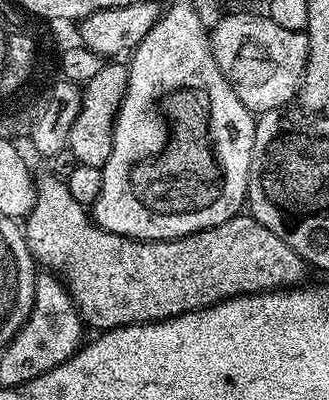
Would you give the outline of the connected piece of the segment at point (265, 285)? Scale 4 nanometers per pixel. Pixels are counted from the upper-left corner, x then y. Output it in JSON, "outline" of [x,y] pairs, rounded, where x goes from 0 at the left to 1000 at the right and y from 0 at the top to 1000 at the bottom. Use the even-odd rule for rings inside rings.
{"outline":[[[155,455],[134,460],[131,468],[125,460],[112,470],[116,503],[103,513],[103,528],[73,558],[73,585],[91,613],[91,635],[119,660],[152,658],[170,668],[188,668],[213,703],[213,708],[207,705],[207,725],[222,738],[237,775],[249,780],[252,800],[264,810],[280,808],[298,818],[301,830],[328,828],[350,818],[404,818],[413,808],[474,808],[483,798],[523,798],[535,788],[568,788],[578,778],[611,778],[620,768],[641,768],[650,758],[675,758],[684,748],[711,748],[723,738],[790,738],[848,723],[894,723],[915,710],[906,705],[927,693],[930,678],[936,680],[930,650],[912,645],[875,613],[863,613],[863,603],[851,603],[851,593],[839,593],[839,583],[827,583],[827,573],[802,573],[802,563],[790,563],[790,553],[778,553],[772,540],[757,533],[708,538],[702,548],[657,568],[635,568],[632,575],[605,578],[596,588],[562,588],[553,598],[508,598],[486,608],[422,603],[310,575],[307,568],[280,555],[264,520],[237,510],[207,483],[198,455]]]}

